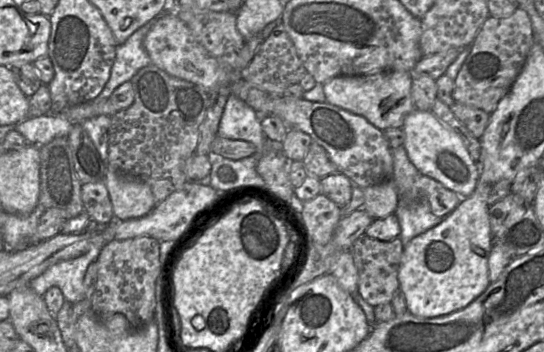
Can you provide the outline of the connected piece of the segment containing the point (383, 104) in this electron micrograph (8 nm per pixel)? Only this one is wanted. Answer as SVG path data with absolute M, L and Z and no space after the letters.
M385 71L370 75L340 76L323 84L326 102L364 117L373 126L384 131L402 128L405 117L415 108L411 97L412 72Z

